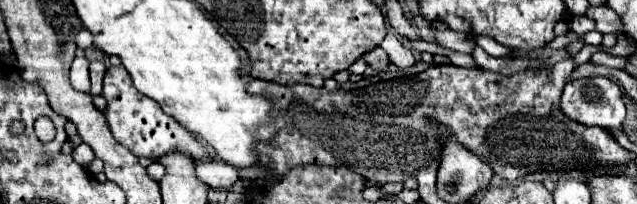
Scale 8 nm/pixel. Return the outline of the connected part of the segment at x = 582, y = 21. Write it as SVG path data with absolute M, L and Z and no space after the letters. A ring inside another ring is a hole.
M574 16L570 22L570 29L579 36L584 36L587 32L595 30L595 22L587 16Z

